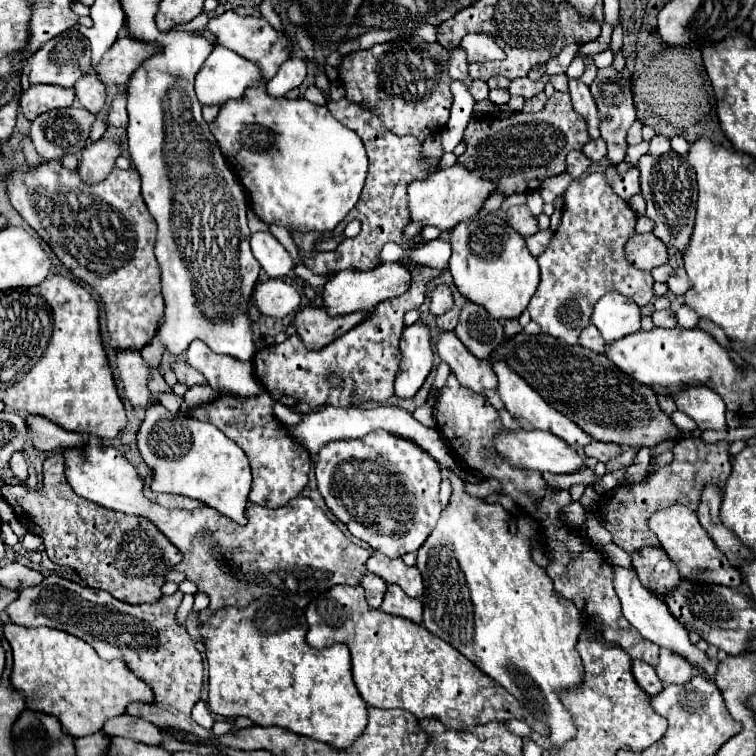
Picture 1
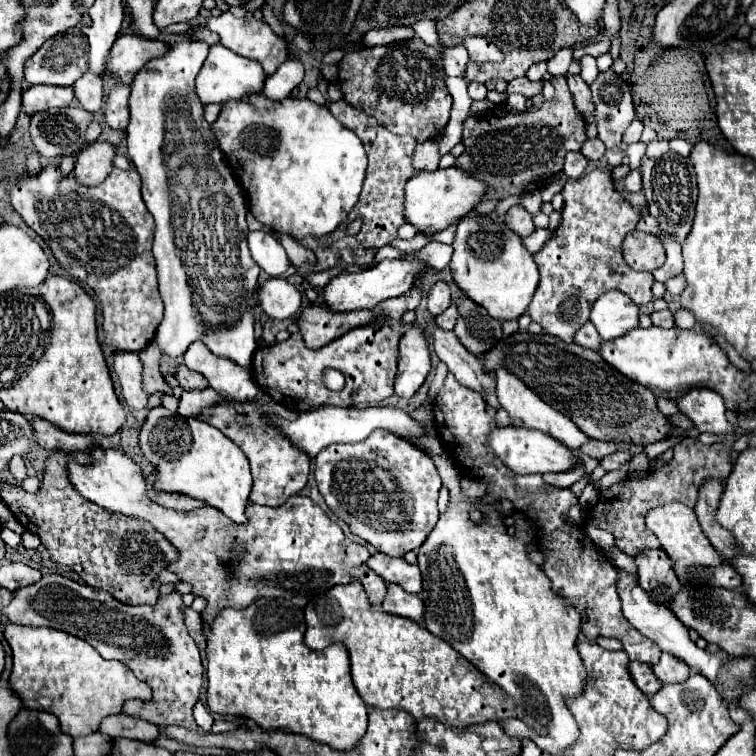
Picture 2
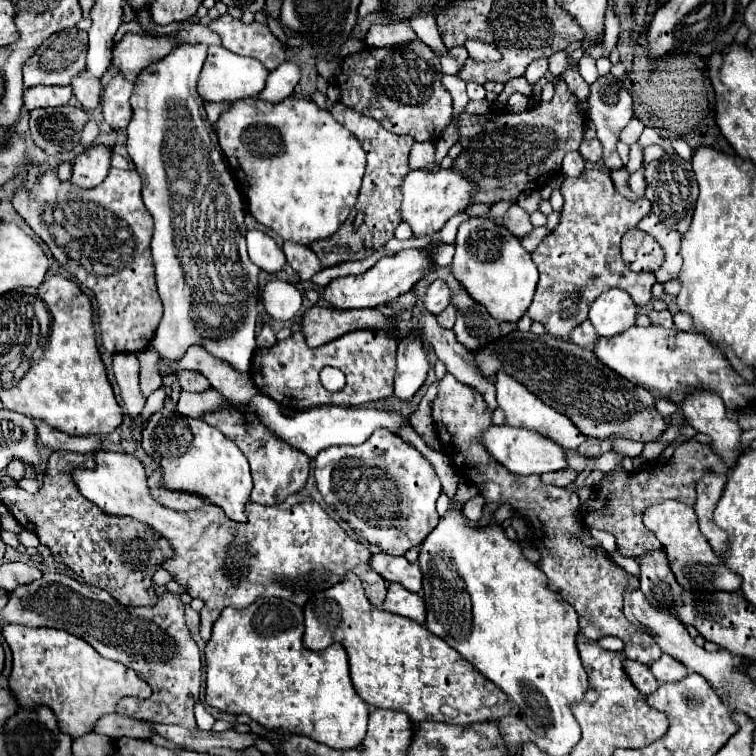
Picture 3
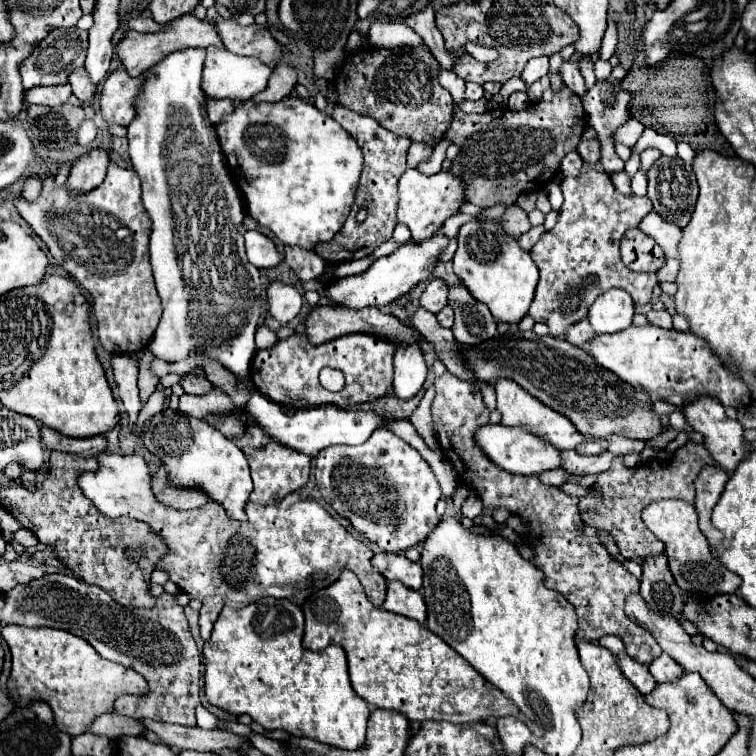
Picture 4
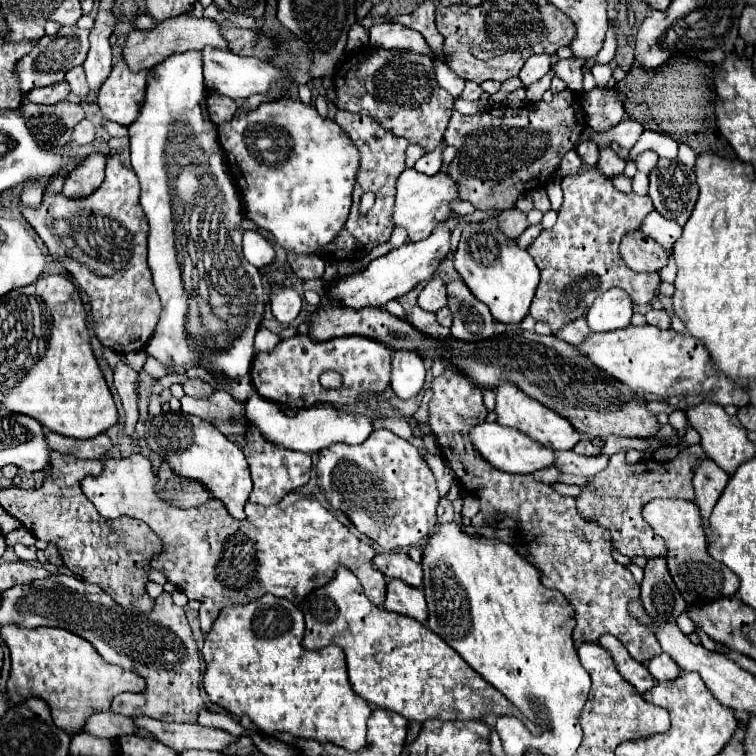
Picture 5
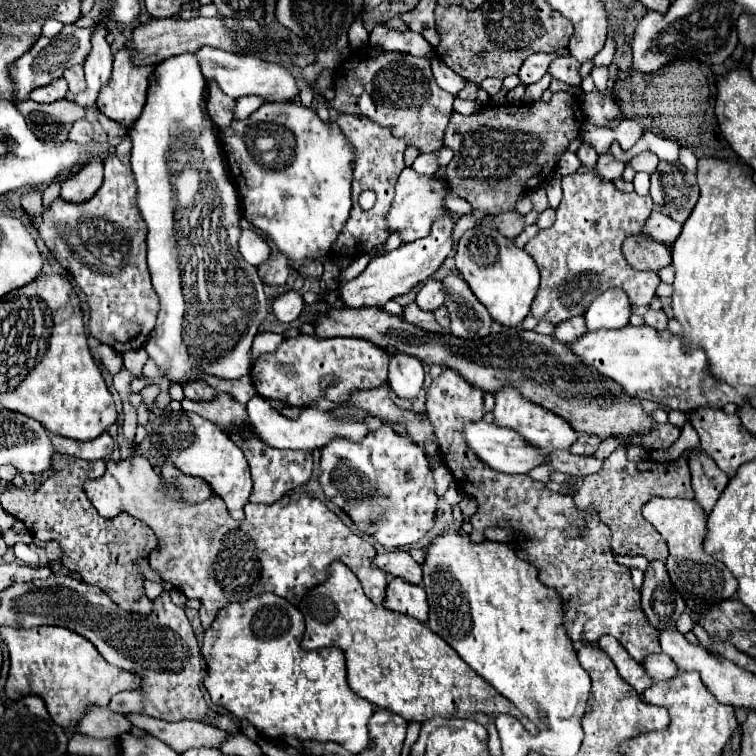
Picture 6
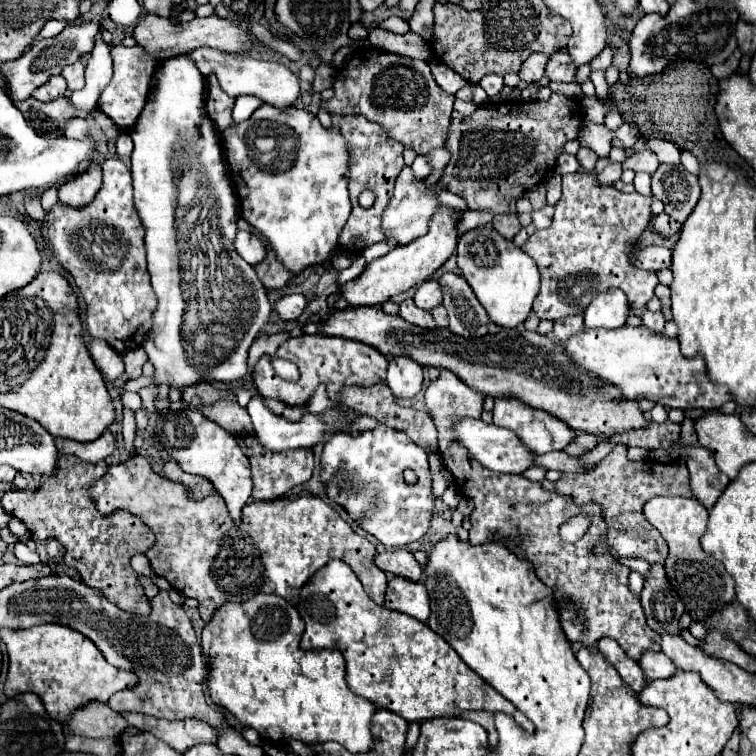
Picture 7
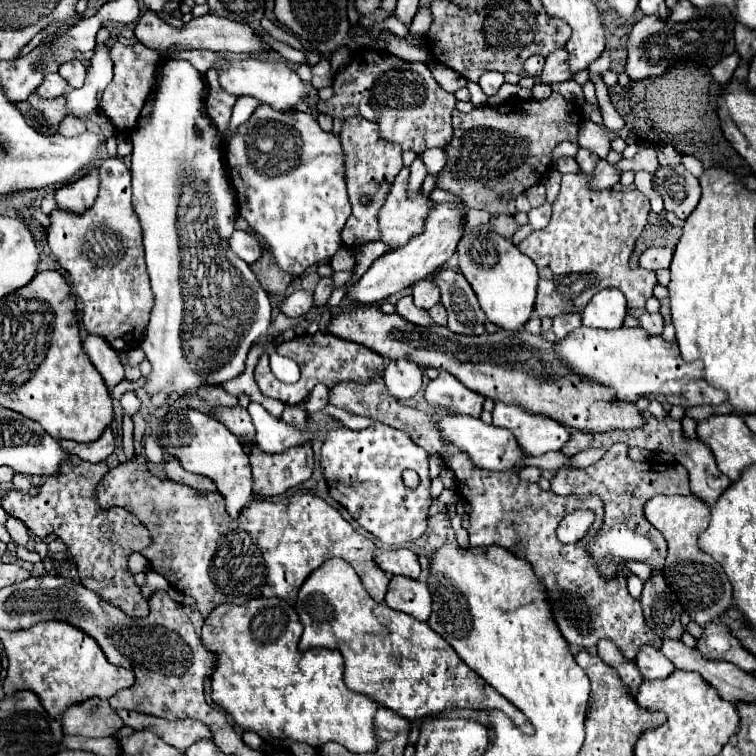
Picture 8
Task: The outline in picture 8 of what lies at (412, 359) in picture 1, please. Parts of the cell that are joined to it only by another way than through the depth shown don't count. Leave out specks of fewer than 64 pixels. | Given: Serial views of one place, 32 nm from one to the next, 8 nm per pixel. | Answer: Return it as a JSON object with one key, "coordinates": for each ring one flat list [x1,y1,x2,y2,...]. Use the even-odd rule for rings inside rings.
{"coordinates":[[408,360,390,362,384,368,384,384,394,398,412,398,422,386,422,368]]}

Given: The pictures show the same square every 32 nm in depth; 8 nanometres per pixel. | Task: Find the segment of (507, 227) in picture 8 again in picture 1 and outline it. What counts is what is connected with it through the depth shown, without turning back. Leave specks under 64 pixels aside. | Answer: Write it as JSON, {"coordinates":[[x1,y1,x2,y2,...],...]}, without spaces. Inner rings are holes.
{"coordinates":[[512,206,506,212,506,222,520,234,520,236,530,236,532,232,538,232,536,226,536,218,532,216,532,212,526,206]]}

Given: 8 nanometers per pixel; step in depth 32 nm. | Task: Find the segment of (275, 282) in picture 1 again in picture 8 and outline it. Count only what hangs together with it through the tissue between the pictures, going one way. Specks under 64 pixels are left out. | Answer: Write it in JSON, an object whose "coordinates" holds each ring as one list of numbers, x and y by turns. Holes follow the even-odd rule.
{"coordinates":[[296,290,288,298,284,298,284,302,280,304,280,310,290,318,300,318,312,308,312,304,314,304,314,292]]}

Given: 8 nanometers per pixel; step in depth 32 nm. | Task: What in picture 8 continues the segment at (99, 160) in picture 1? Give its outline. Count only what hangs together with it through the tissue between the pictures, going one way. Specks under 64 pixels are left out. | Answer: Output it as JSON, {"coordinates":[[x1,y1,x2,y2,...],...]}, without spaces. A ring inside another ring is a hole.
{"coordinates":[[92,172,56,192,56,208,64,212,82,214,92,208,98,196,98,172]]}

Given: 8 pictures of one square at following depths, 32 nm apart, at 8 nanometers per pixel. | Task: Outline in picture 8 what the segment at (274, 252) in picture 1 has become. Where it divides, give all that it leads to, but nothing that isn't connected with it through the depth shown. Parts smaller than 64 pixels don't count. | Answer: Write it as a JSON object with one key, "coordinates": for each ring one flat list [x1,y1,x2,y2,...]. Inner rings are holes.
{"coordinates":[[240,230,232,232,232,236,228,238,228,246,232,248,232,252,236,256,240,256,248,264,252,264,252,262,256,262,260,258,260,244,248,232,240,232]]}

